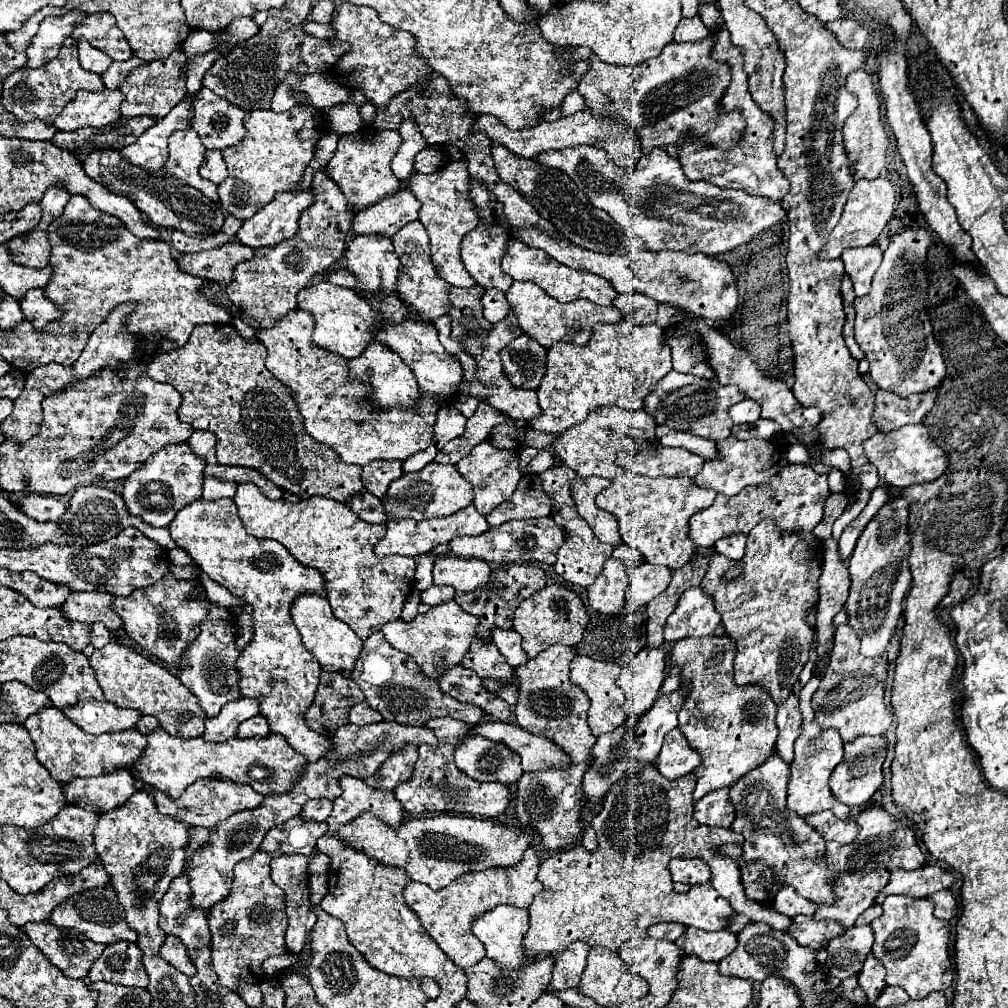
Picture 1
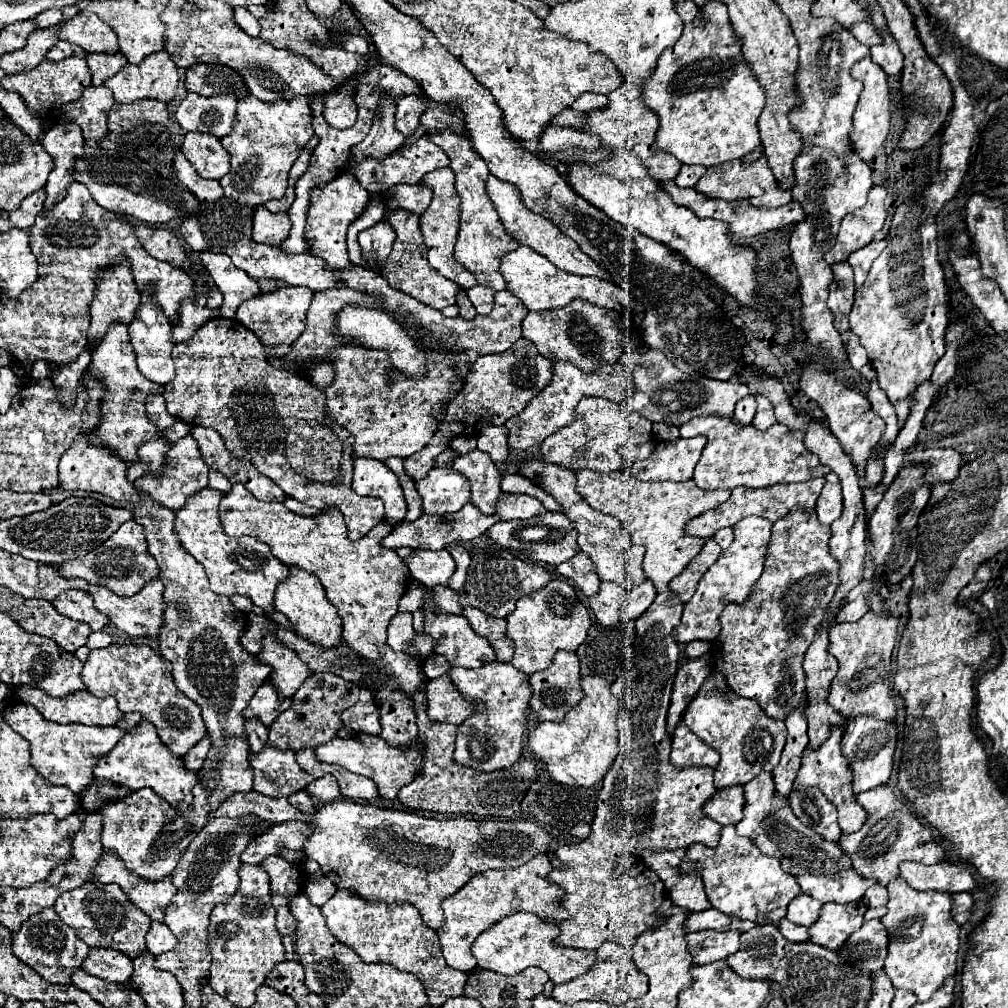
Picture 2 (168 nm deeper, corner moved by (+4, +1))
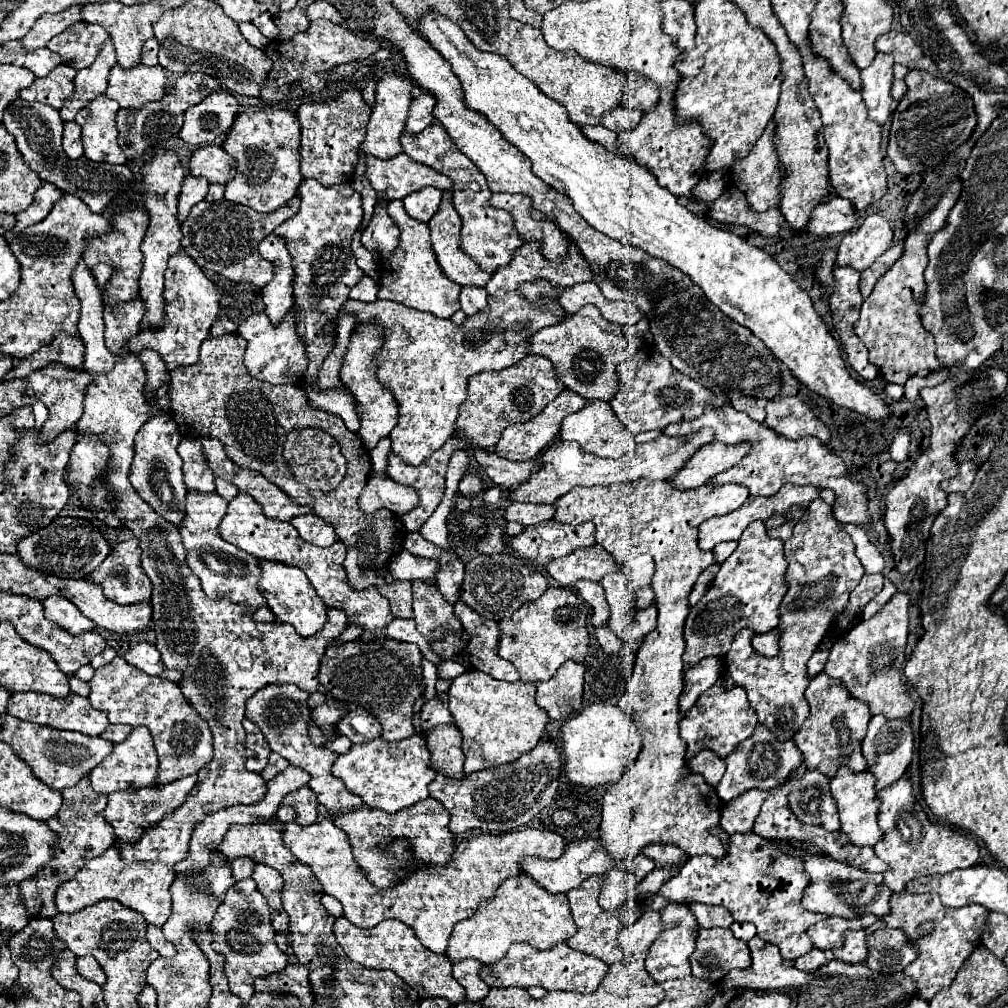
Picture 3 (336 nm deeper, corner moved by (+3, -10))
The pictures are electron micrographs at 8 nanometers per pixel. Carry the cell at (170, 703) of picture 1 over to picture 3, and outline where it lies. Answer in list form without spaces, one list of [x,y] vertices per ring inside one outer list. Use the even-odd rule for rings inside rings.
[[[116,657],[108,665],[96,669],[90,685],[90,703],[98,711],[106,711],[110,723],[144,725],[154,737],[154,747],[160,761],[158,783],[170,783],[190,773],[198,773],[208,761],[212,761],[212,733],[208,723],[196,715],[196,711],[184,699],[180,687],[164,677],[152,677],[126,663],[124,657]]]

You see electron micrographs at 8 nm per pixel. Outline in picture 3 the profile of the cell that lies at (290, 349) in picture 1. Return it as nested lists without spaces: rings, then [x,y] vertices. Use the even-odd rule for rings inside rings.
[[[524,243],[514,253],[514,259],[506,267],[500,267],[492,275],[492,279],[488,281],[486,289],[490,289],[490,299],[488,299],[490,307],[486,311],[482,311],[482,315],[466,317],[466,321],[462,325],[456,325],[450,319],[438,319],[430,313],[422,313],[422,311],[410,309],[406,305],[394,303],[394,301],[378,299],[374,303],[364,303],[364,301],[348,299],[344,303],[344,307],[340,309],[338,317],[332,319],[324,327],[326,333],[336,333],[338,319],[346,317],[346,315],[354,315],[356,325],[374,323],[374,325],[382,327],[384,339],[382,339],[380,349],[374,355],[376,375],[378,375],[380,385],[386,387],[396,397],[398,423],[390,431],[390,441],[392,441],[392,453],[402,457],[402,461],[406,465],[422,463],[436,449],[440,449],[446,443],[446,439],[452,437],[452,433],[456,429],[454,423],[456,423],[456,417],[458,417],[458,407],[466,399],[468,377],[472,377],[474,373],[482,373],[482,371],[498,371],[498,369],[504,369],[504,367],[510,367],[510,365],[518,363],[522,357],[526,357],[526,353],[528,353],[526,343],[536,331],[564,319],[562,315],[558,315],[554,311],[534,311],[534,307],[530,307],[530,303],[526,303],[522,299],[522,295],[518,295],[518,283],[524,283],[524,281],[530,281],[530,279],[550,279],[550,283],[558,283],[562,287],[572,287],[574,283],[592,281],[592,271],[590,271],[590,265],[582,259],[582,253],[578,251],[578,247],[574,243],[570,243],[570,253],[568,253],[568,259],[564,263],[546,263],[546,259],[542,259],[542,253],[538,251],[536,243]]]

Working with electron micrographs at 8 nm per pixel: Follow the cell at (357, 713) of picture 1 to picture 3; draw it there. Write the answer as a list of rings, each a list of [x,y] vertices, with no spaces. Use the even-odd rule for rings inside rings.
[[[358,707],[358,709],[352,709],[338,723],[338,733],[352,739],[352,743],[366,743],[374,737],[380,737],[382,727],[374,715],[370,715],[366,709]]]

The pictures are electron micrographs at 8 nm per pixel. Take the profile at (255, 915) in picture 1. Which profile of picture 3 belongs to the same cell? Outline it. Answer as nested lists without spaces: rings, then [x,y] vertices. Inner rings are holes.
[[[244,879],[238,881],[226,895],[226,899],[220,903],[214,919],[212,919],[212,949],[224,957],[224,975],[230,985],[230,993],[242,999],[242,1005],[248,1005],[248,1001],[254,995],[254,979],[258,977],[268,977],[272,973],[282,971],[288,965],[288,957],[278,949],[276,941],[276,931],[270,923],[270,911],[266,905],[264,895],[258,891],[254,879]]]

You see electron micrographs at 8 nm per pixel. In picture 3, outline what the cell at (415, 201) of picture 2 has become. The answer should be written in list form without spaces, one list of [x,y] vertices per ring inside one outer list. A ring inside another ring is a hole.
[[[426,187],[422,191],[414,191],[410,195],[406,195],[402,201],[404,201],[404,209],[418,221],[430,221],[430,217],[438,211],[438,205],[440,205],[440,199],[442,199],[442,193],[438,189],[432,189],[432,187]]]

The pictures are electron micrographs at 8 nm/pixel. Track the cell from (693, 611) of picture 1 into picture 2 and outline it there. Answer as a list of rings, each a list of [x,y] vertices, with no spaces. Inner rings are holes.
[[[759,516],[743,518],[733,526],[735,538],[731,542],[731,546],[727,550],[723,550],[719,560],[705,572],[705,576],[701,578],[701,582],[697,586],[697,592],[685,604],[681,624],[673,632],[677,642],[681,642],[681,644],[689,644],[693,640],[711,642],[719,636],[719,632],[721,632],[721,624],[719,624],[721,608],[729,602],[743,604],[747,600],[749,592],[753,592],[753,584],[757,584],[757,580],[761,578],[761,572],[765,568],[765,556],[767,556],[771,526],[773,524],[769,520],[759,518]]]

